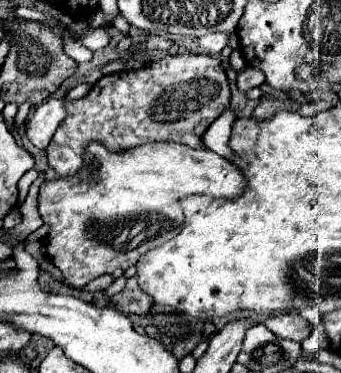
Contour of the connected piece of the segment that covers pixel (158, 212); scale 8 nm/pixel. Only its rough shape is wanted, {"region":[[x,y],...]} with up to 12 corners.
{"region":[[85,146],[45,180],[49,260],[73,286],[183,226],[181,196],[237,198],[211,150]]}

